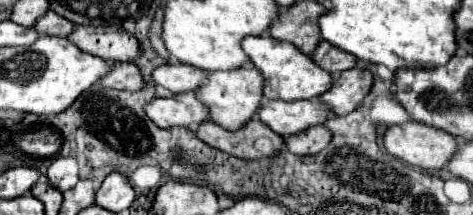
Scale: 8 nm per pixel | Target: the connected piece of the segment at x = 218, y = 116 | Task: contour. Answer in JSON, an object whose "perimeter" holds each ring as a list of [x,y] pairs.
{"perimeter":[[[238,67],[232,71],[214,71],[206,75],[206,81],[196,89],[196,99],[208,107],[208,119],[224,129],[240,129],[256,115],[262,103],[262,73],[256,67]]]}

